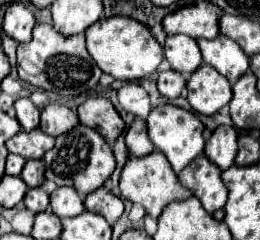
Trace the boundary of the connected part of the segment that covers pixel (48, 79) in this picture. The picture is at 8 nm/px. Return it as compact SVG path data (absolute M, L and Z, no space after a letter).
M38 23L34 27L32 41L18 45L16 69L18 69L18 77L24 83L50 91L50 93L56 93L56 95L68 95L68 97L90 91L102 75L100 67L92 61L90 53L86 51L84 35L64 37L64 35L56 33L56 29L50 23Z

